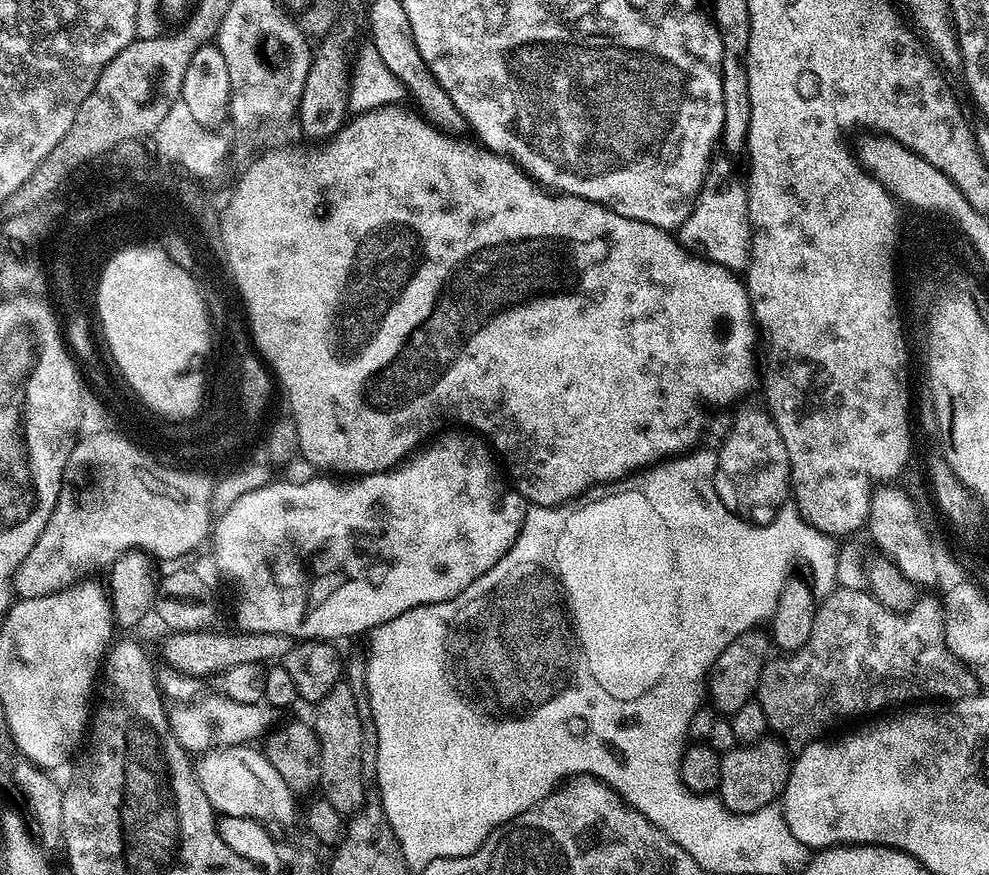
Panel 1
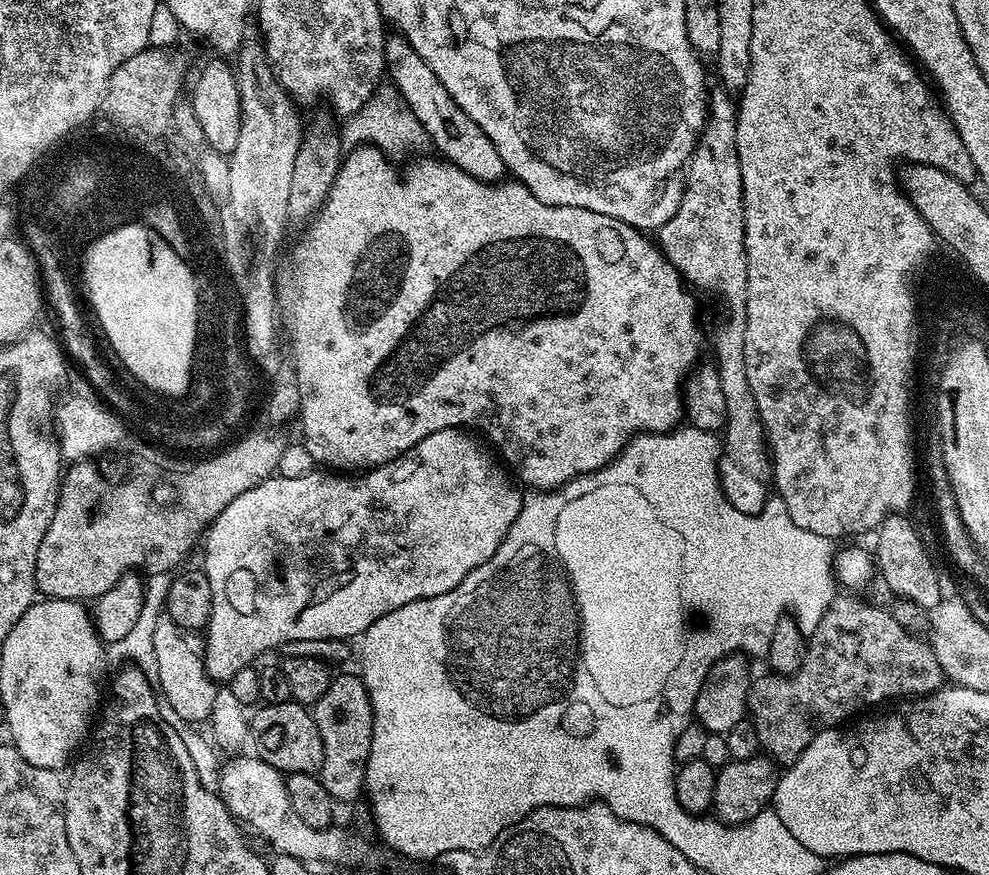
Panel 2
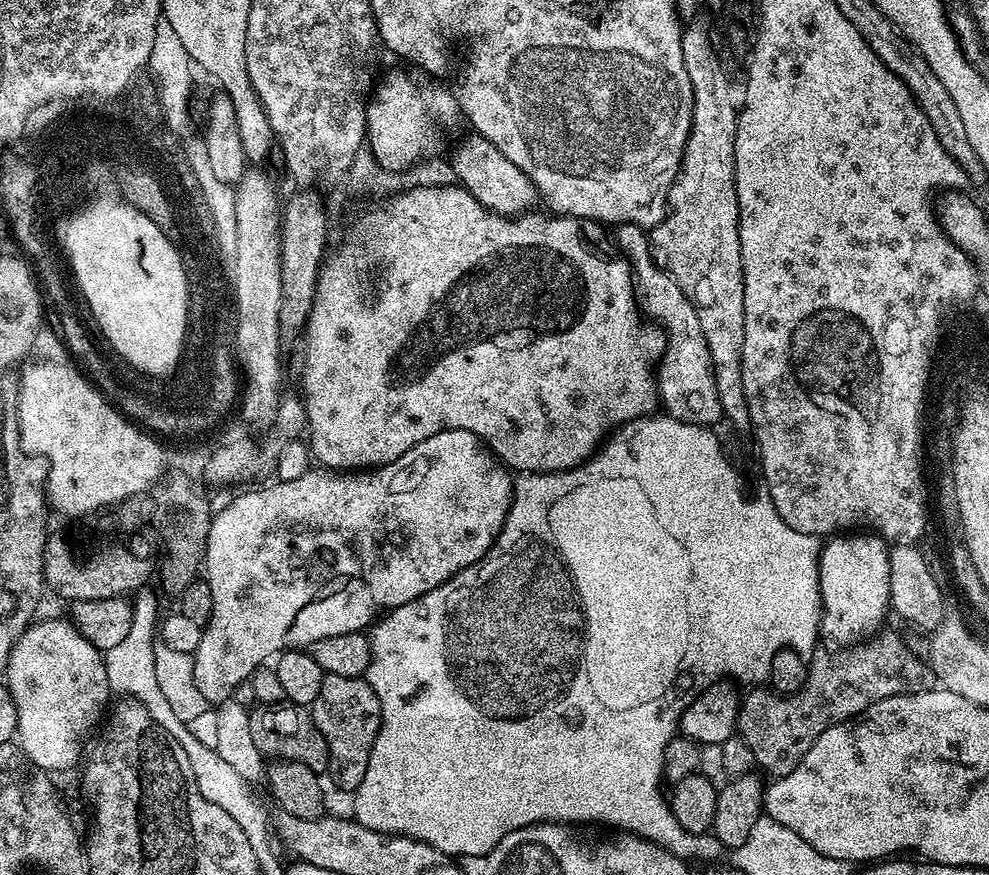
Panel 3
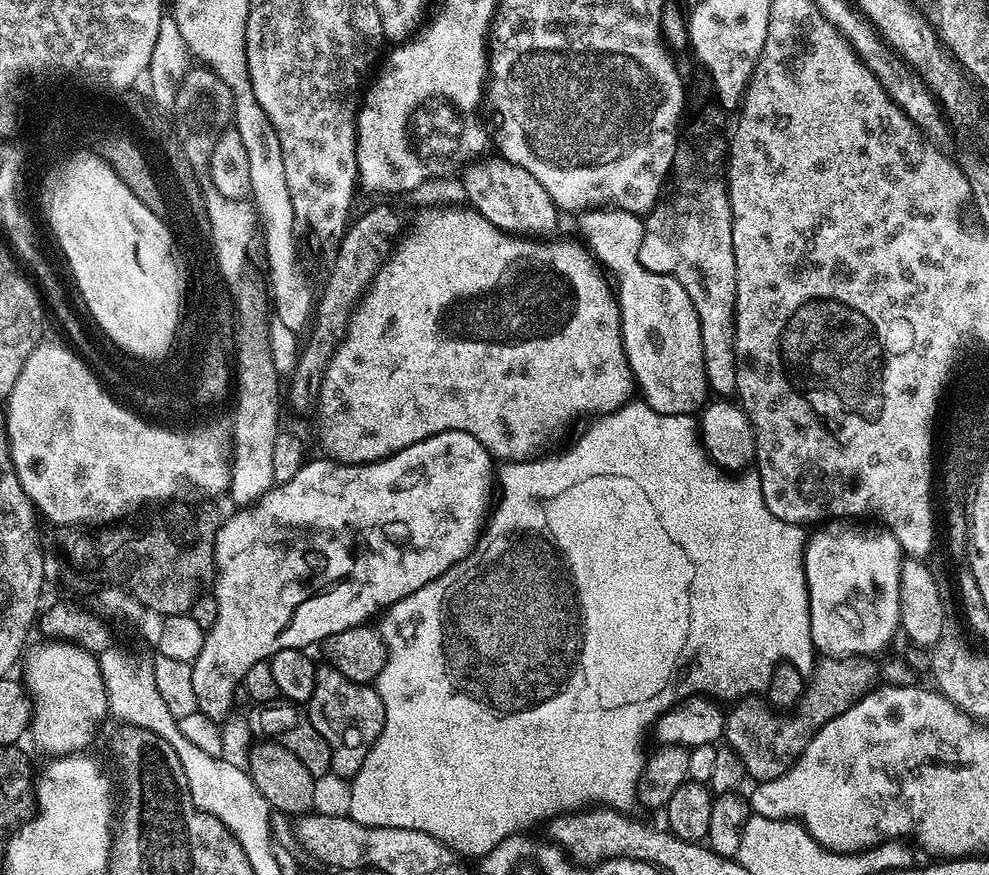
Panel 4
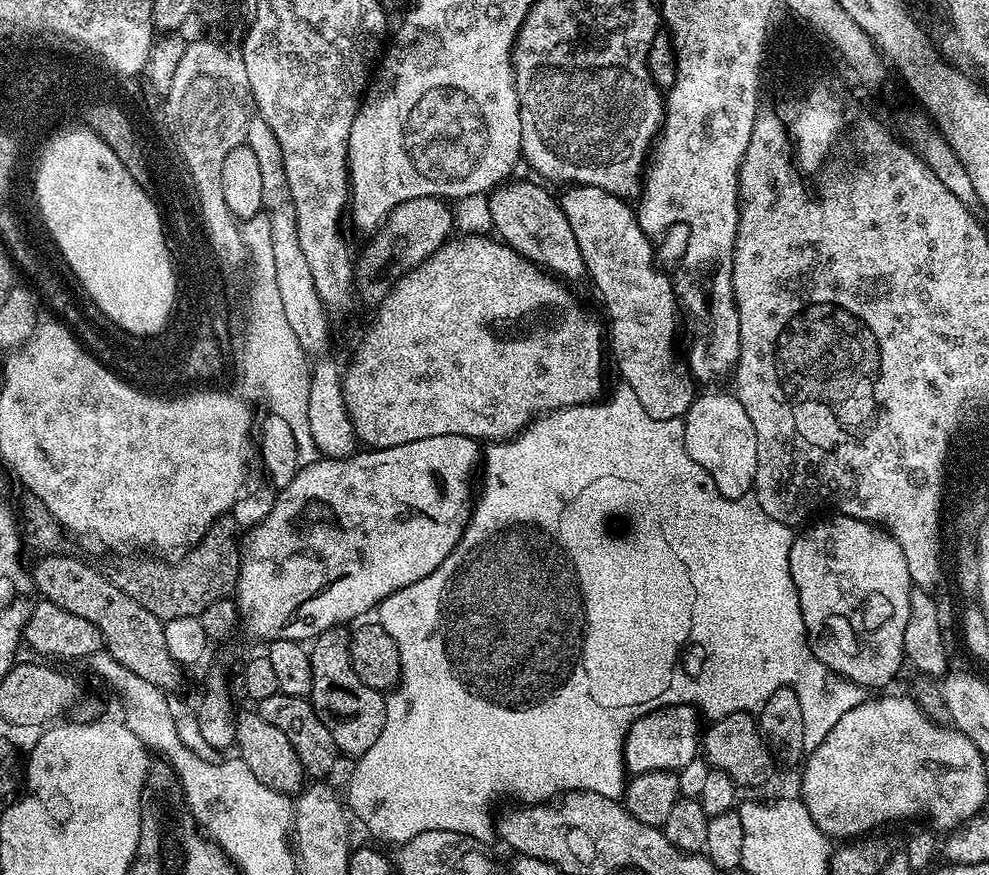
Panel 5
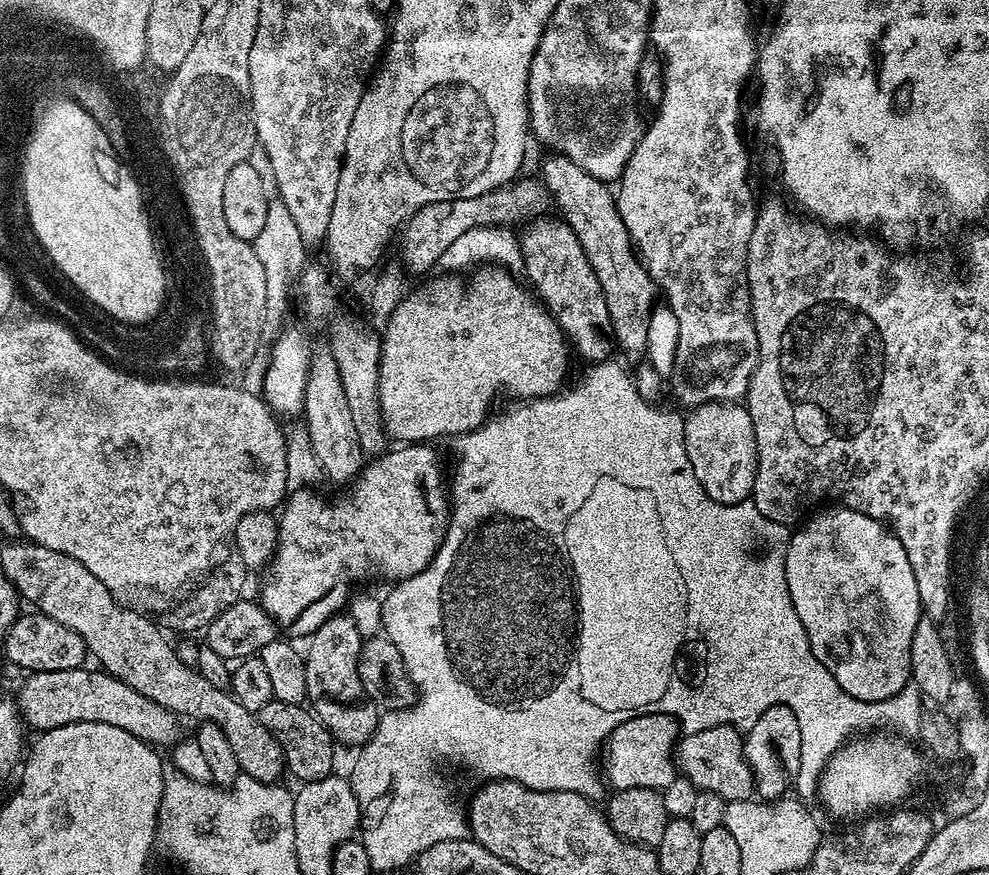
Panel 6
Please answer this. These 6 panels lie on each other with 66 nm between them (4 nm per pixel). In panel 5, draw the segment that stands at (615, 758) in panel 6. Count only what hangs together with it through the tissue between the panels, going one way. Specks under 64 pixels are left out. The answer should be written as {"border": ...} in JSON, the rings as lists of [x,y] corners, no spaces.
{"border":[[[671,704],[665,708],[653,707],[637,715],[628,725],[628,733],[624,736],[624,766],[632,774],[676,772],[696,758],[701,748],[702,717],[693,705]]]}

